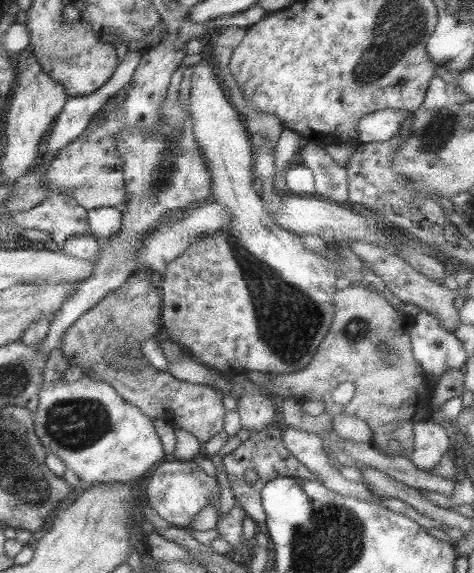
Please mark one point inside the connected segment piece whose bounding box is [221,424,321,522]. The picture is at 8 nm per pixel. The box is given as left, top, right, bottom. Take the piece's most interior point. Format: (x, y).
(262, 456)

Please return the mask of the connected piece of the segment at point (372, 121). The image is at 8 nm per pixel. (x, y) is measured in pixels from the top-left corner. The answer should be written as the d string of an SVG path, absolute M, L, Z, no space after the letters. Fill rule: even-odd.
M390 109L363 115L357 122L356 138L360 143L397 141L399 125L405 117L413 119L411 112Z

